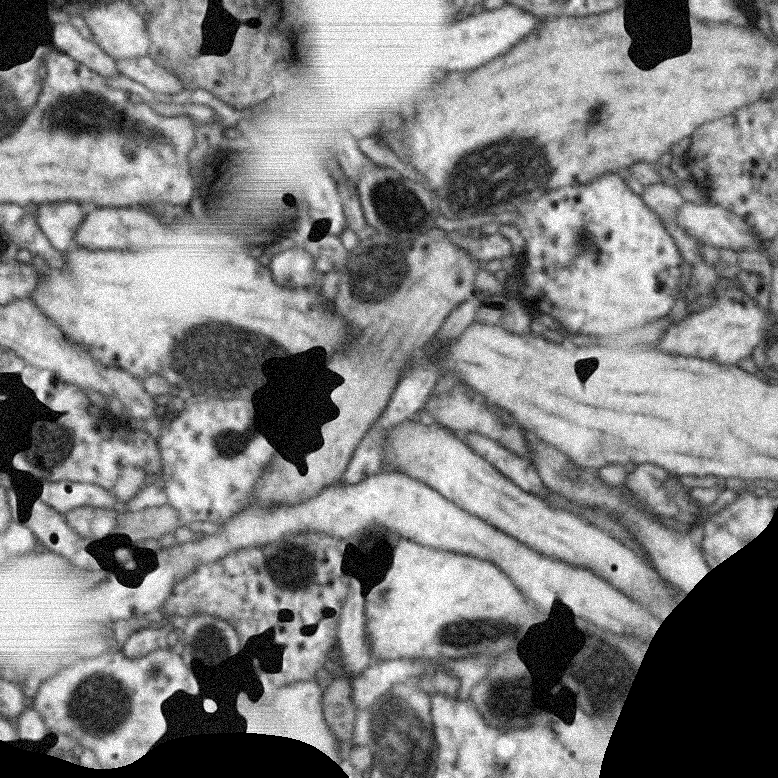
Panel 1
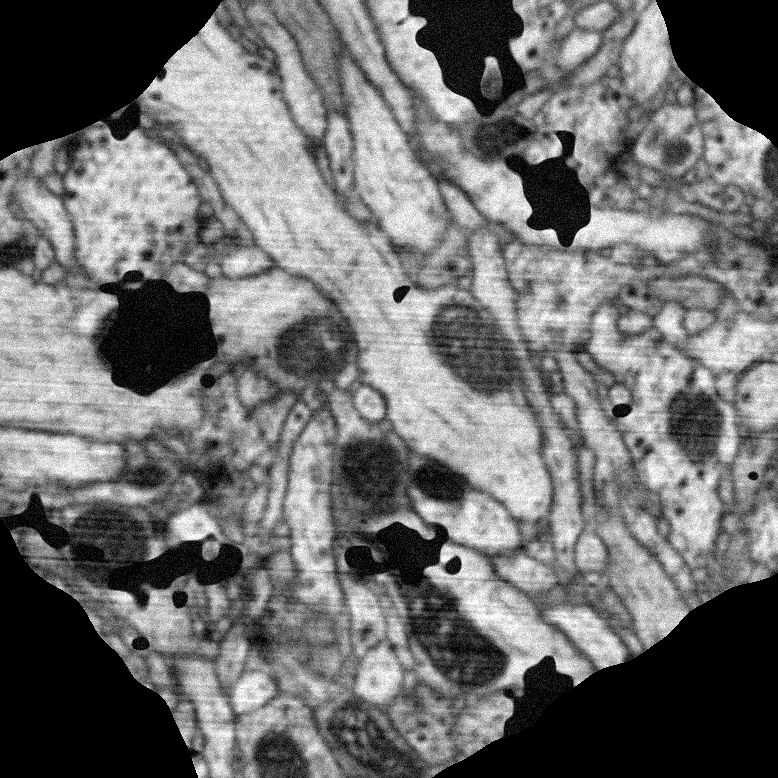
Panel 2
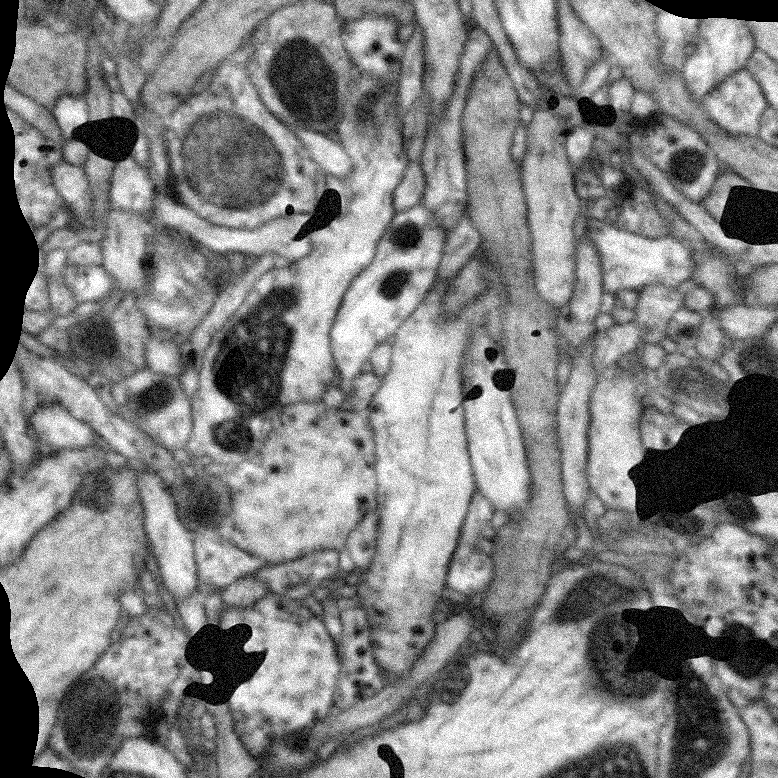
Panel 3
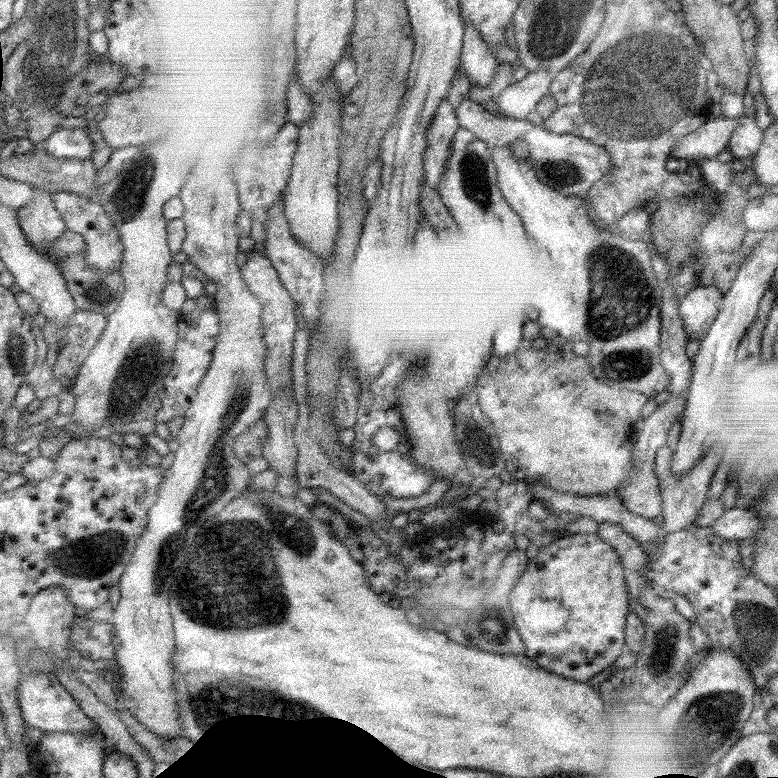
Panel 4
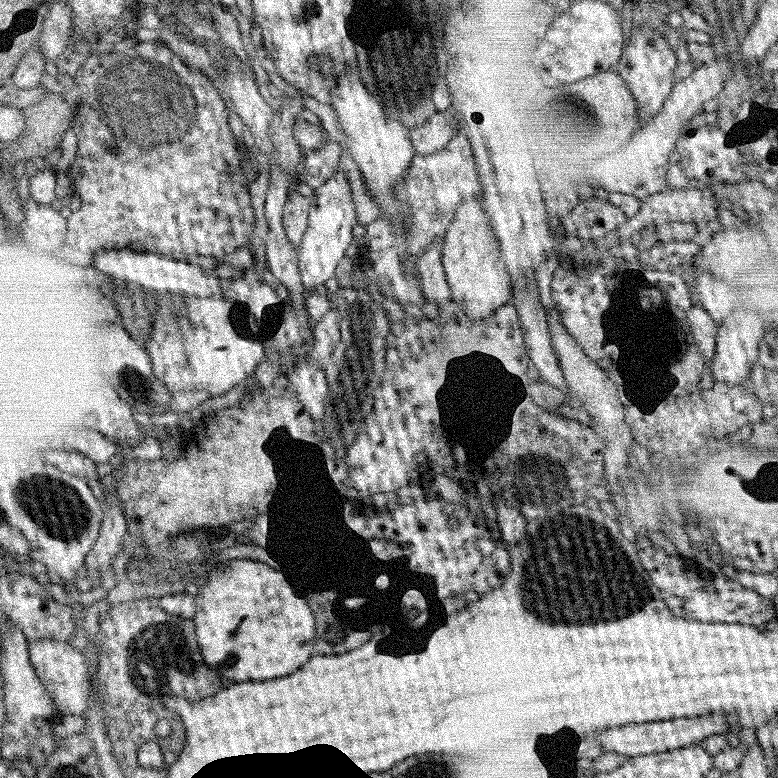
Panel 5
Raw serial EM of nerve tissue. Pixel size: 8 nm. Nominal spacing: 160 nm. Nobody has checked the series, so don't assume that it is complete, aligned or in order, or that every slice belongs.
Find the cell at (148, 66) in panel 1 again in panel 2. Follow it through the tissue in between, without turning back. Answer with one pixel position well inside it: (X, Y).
(366, 616)

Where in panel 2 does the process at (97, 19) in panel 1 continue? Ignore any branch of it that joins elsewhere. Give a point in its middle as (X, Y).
(379, 679)

